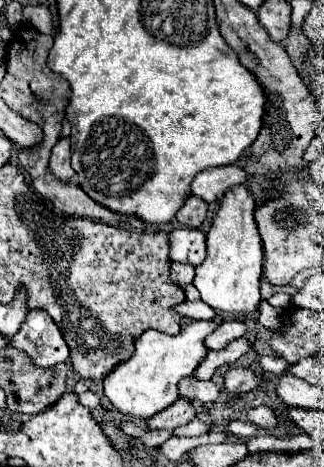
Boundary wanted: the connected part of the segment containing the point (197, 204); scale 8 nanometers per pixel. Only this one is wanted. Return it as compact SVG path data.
M190 195L182 205L182 209L176 213L176 221L186 227L200 227L202 221L206 219L206 213L208 213L208 203L198 195Z

